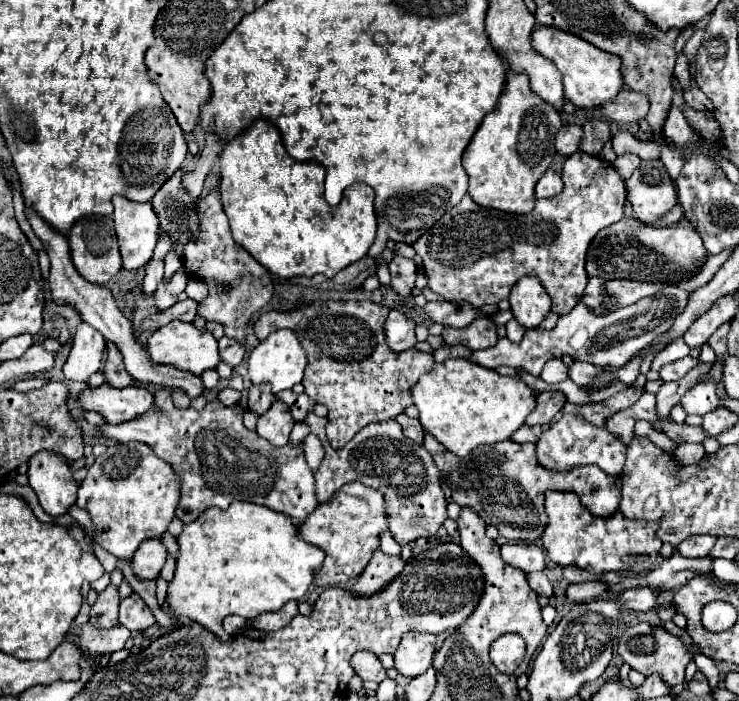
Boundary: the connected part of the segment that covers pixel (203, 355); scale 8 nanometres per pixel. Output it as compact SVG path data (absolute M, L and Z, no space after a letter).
M170 321L168 325L160 327L148 337L146 343L152 361L156 363L168 363L174 365L182 371L190 371L194 375L202 375L206 369L216 369L220 363L220 353L218 353L218 341L212 337L210 331L198 329L194 323L184 323L184 321Z

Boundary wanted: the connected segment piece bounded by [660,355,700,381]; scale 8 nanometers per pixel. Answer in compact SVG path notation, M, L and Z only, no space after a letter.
M684 357L684 359L678 359L678 361L672 361L672 363L666 363L662 365L660 369L660 379L662 381L680 381L688 371L692 371L700 361L696 357Z

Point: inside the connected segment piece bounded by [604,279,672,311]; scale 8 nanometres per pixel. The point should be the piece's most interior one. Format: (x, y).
(623, 292)

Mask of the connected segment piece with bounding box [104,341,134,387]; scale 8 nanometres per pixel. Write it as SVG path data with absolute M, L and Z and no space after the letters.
M108 341L106 345L106 351L108 351L108 357L106 357L106 365L104 365L104 375L106 375L106 381L114 387L128 387L134 383L134 379L126 373L124 369L124 361L122 361L122 353L120 349Z

